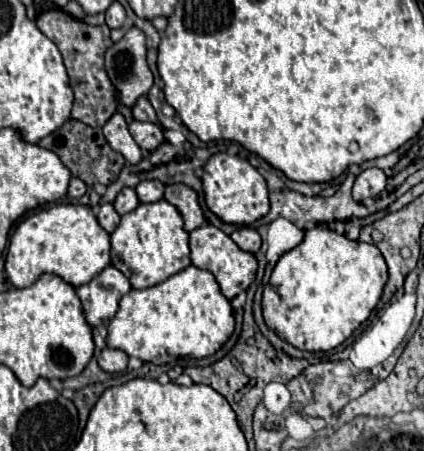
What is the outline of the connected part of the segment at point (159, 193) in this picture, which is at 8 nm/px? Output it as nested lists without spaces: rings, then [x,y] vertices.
[[[144,180],[134,190],[138,194],[138,200],[144,204],[158,202],[164,198],[164,184],[160,184],[158,180]]]

